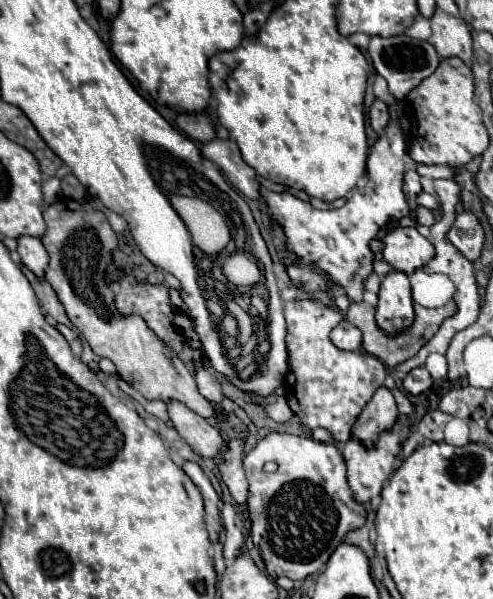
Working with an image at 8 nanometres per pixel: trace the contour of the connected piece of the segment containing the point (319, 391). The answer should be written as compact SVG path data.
M310 299L284 301L286 317L286 349L288 349L288 375L286 375L286 401L300 421L310 427L324 427L332 433L334 443L346 443L350 429L358 419L362 407L370 401L374 391L386 379L386 367L380 359L360 351L342 351L332 339L330 331L342 321L338 309L314 303Z

